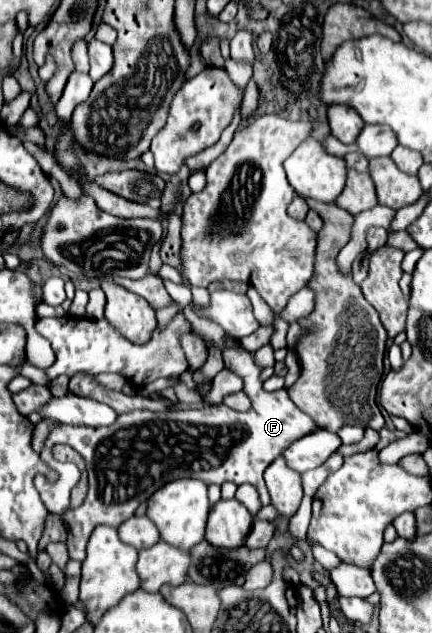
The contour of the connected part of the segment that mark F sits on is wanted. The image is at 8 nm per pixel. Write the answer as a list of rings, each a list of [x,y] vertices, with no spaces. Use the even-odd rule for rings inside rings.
[[[224,350],[224,364],[246,382],[246,392],[252,400],[248,412],[236,412],[224,404],[200,408],[200,410],[178,410],[148,412],[138,410],[120,414],[114,424],[102,428],[88,426],[56,426],[52,428],[42,460],[54,468],[52,448],[56,444],[72,446],[86,460],[90,476],[90,492],[80,508],[70,510],[70,494],[64,492],[64,484],[48,484],[42,474],[34,478],[34,486],[48,512],[62,514],[68,532],[68,552],[74,560],[86,558],[86,544],[92,530],[98,524],[114,526],[134,516],[134,510],[146,502],[158,488],[176,478],[198,478],[204,484],[250,482],[258,488],[262,504],[270,504],[270,496],[264,484],[264,470],[298,438],[316,430],[310,416],[298,410],[288,392],[264,392],[260,379],[262,369],[254,366],[254,354],[246,350]],[[146,442],[146,446],[144,446]],[[136,498],[136,500],[134,500]]]

